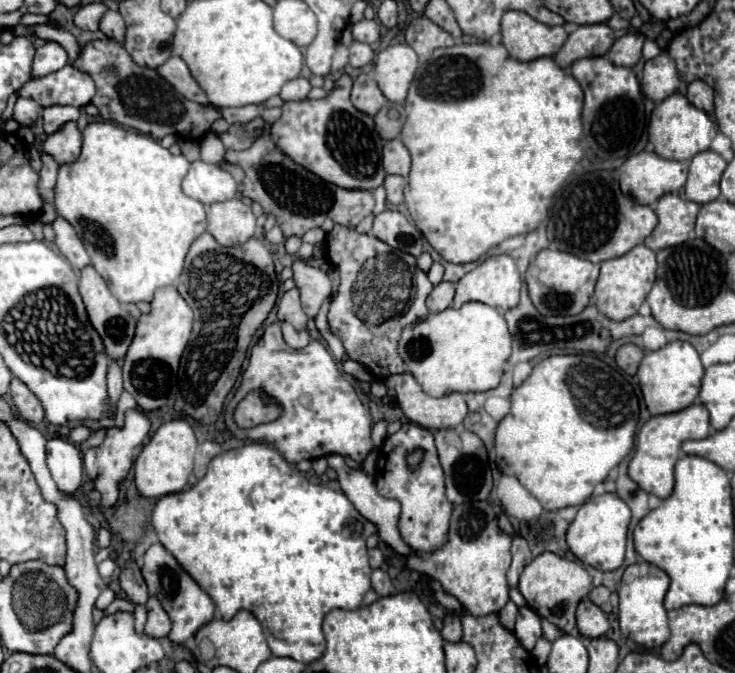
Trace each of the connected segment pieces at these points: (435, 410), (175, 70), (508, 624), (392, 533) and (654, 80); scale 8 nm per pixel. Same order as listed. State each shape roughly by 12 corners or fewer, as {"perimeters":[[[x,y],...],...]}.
{"perimeters":[[[410,373],[392,375],[402,413],[426,427],[458,427],[464,395],[434,399]],[[170,57],[158,73],[184,97],[208,105],[200,85],[180,57]],[[512,601],[498,613],[502,627],[514,629],[518,607]],[[342,455],[326,456],[344,495],[398,555],[412,553],[398,521],[400,503],[376,491]],[[666,51],[646,61],[642,91],[654,103],[680,79]]]}

